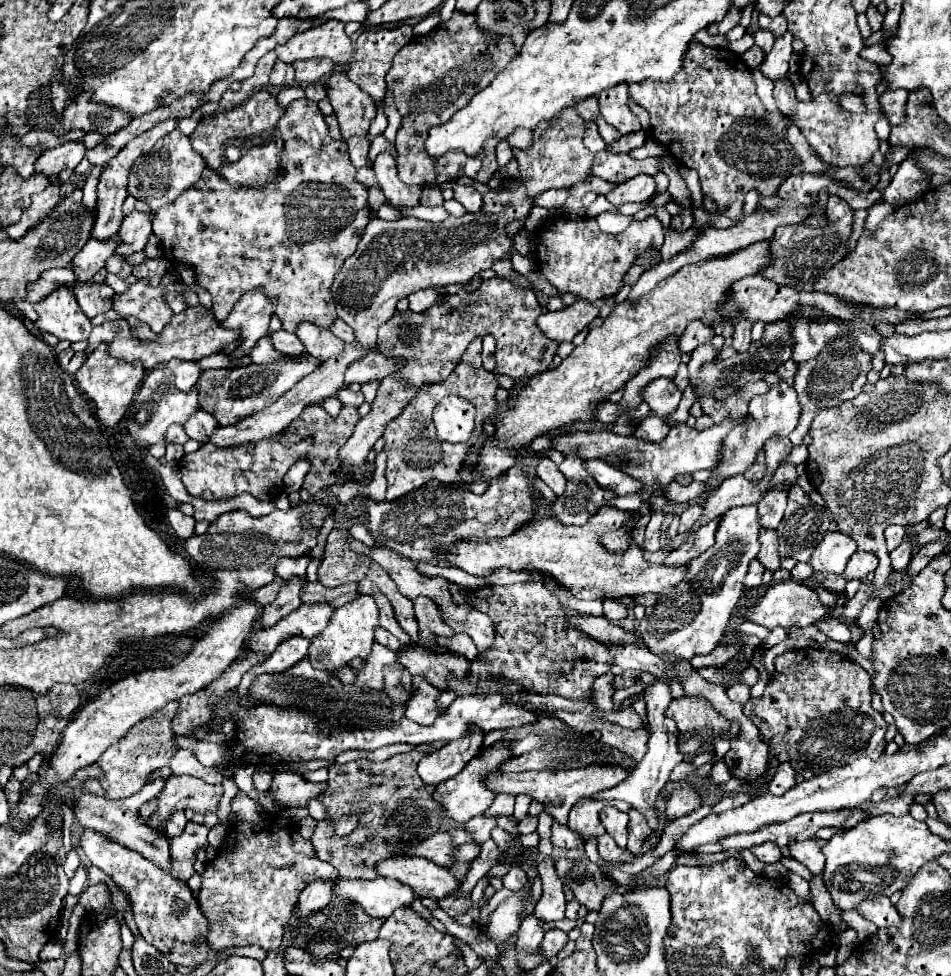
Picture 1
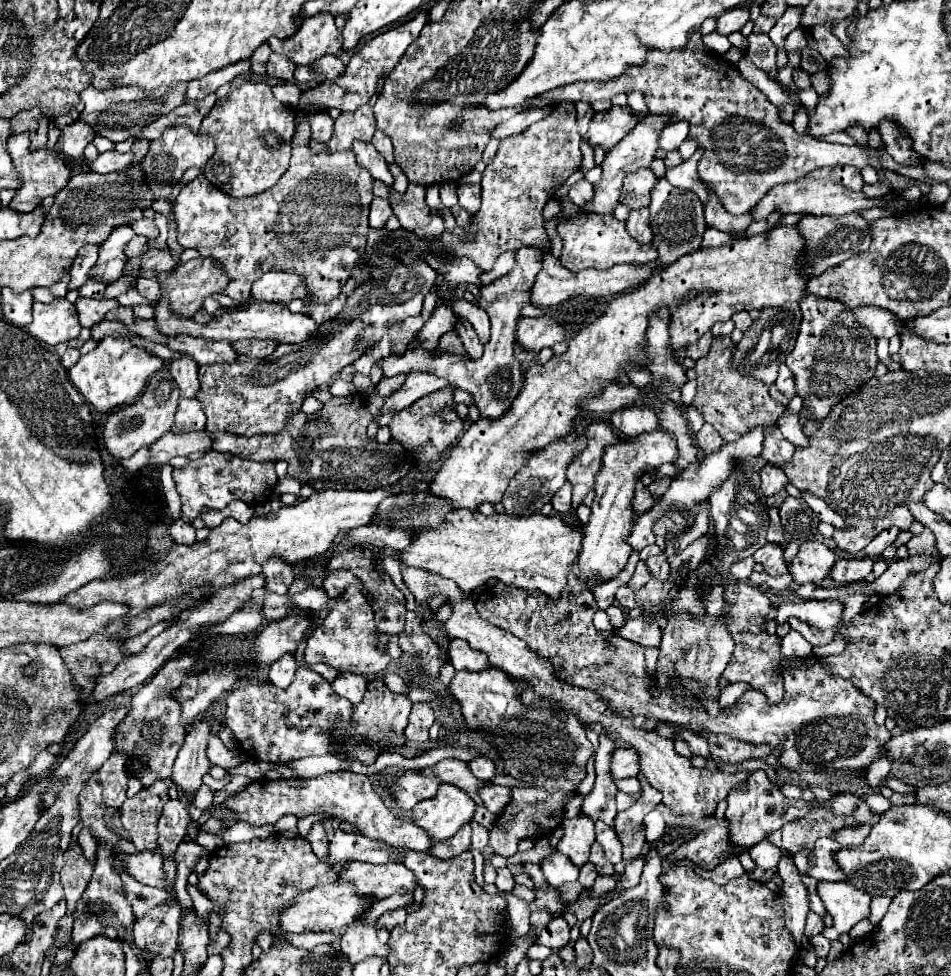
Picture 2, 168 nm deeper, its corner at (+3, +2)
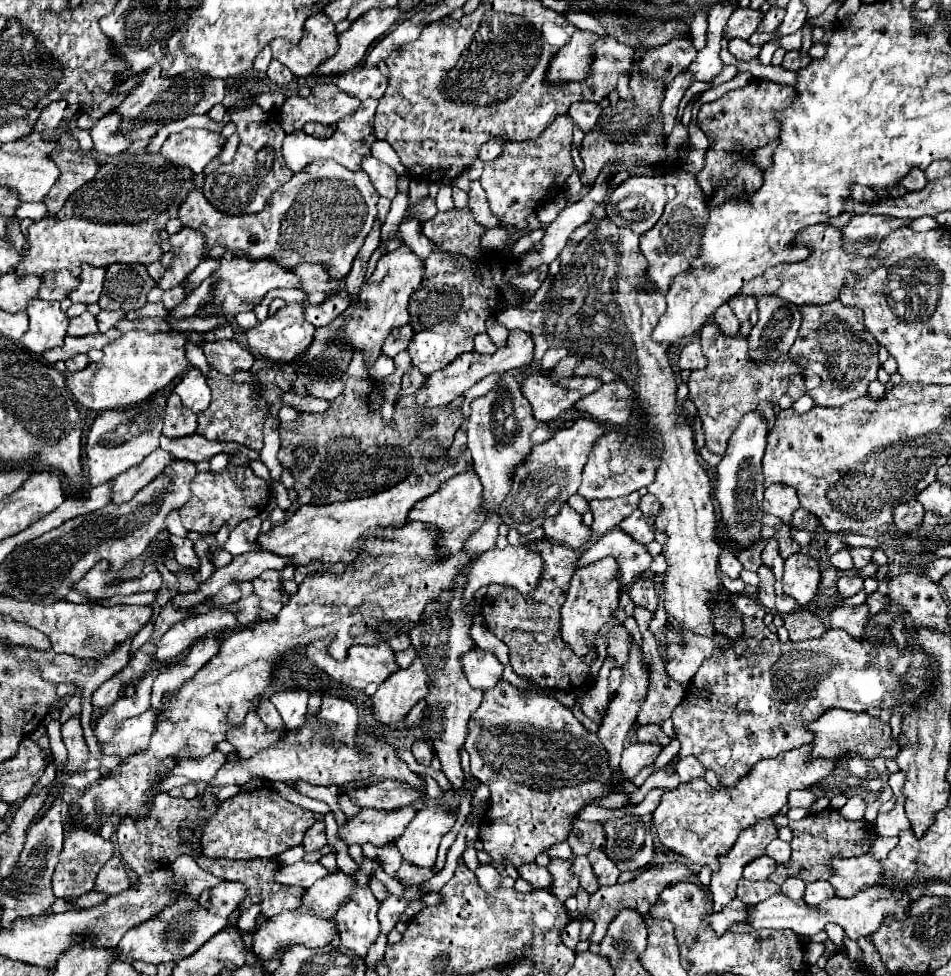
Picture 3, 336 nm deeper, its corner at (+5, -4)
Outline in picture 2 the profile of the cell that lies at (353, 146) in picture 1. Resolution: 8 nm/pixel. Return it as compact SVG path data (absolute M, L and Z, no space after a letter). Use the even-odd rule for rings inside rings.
M353 142L353 152L355 152L355 156L357 156L357 162L359 162L363 168L367 168L375 180L381 180L381 182L387 184L387 186L393 184L393 176L391 176L389 168L387 168L387 162L385 162L385 158L375 150L373 144L369 144L369 142Z

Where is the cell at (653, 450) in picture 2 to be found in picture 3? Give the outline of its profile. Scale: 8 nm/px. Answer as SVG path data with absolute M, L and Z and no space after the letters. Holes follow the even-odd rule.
M607 556L599 562L587 564L577 568L577 572L571 578L571 588L567 592L567 600L561 608L561 636L563 640L573 648L577 656L587 654L591 648L595 648L595 634L603 630L611 614L617 610L619 604L619 564L613 556Z

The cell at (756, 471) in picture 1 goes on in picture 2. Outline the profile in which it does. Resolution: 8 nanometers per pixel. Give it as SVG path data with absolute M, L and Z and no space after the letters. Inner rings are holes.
M767 464L759 472L759 476L761 476L761 488L763 488L765 496L773 496L787 486L787 476L779 468L773 468L771 464Z

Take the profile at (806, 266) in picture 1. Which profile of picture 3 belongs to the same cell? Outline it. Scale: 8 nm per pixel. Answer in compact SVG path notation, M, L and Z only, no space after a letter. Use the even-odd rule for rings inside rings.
M879 214L853 216L849 224L841 228L843 248L845 252L851 252L855 256L865 256L865 258L873 256L883 236L903 224L905 224L903 220L893 218L893 216L879 216Z

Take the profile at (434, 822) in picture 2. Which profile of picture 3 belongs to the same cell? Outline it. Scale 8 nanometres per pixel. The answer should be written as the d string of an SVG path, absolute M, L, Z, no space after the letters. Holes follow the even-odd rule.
M443 804L425 806L407 824L403 836L395 842L405 860L417 866L433 866L437 860L437 848L443 838L457 822L455 810Z

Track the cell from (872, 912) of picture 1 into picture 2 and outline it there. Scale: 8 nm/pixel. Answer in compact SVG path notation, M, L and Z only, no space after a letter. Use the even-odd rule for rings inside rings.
M817 882L817 896L823 900L833 918L833 926L823 930L827 940L837 940L839 934L849 932L853 924L869 916L871 896L847 882Z

